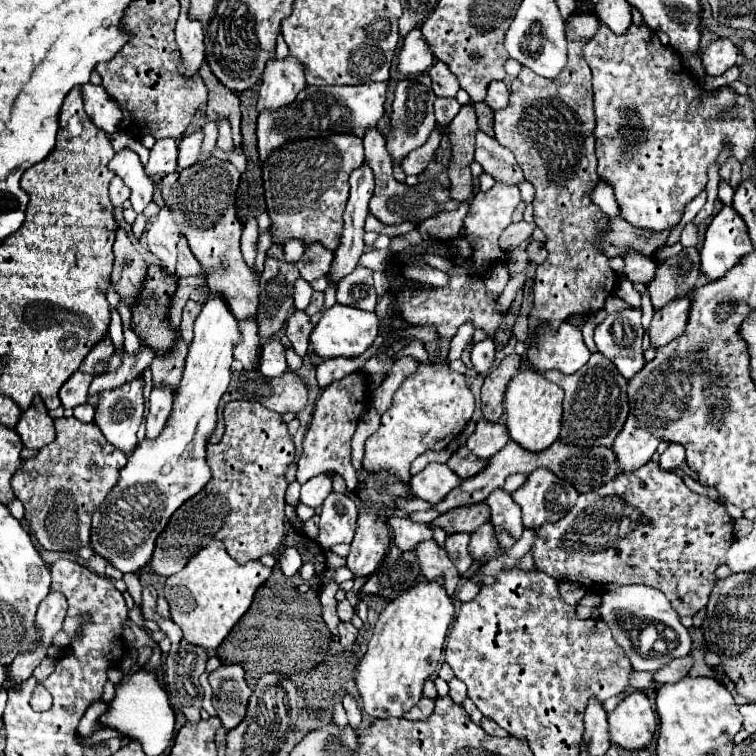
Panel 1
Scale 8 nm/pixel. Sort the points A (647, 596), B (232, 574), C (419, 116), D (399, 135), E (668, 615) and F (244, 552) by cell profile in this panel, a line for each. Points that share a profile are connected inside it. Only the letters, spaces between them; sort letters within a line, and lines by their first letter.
A E
B
C D
F

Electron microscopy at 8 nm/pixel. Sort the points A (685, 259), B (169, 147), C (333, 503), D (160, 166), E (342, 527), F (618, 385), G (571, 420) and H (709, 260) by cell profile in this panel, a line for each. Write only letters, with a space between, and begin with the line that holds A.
A
B D
C E
F G
H

